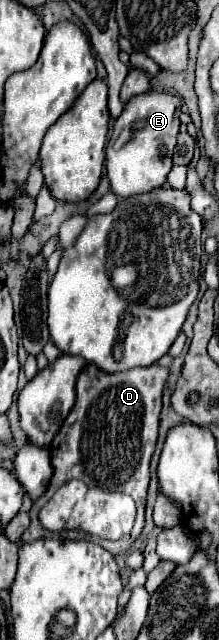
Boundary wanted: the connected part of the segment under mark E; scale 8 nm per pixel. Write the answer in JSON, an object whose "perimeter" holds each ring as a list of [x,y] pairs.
{"perimeter":[[[149,90],[145,94],[137,94],[125,104],[123,114],[115,120],[113,134],[107,144],[107,178],[111,182],[111,190],[121,196],[135,196],[143,192],[151,192],[153,188],[161,188],[171,170],[171,156],[179,134],[179,114],[183,102],[169,92]]]}

